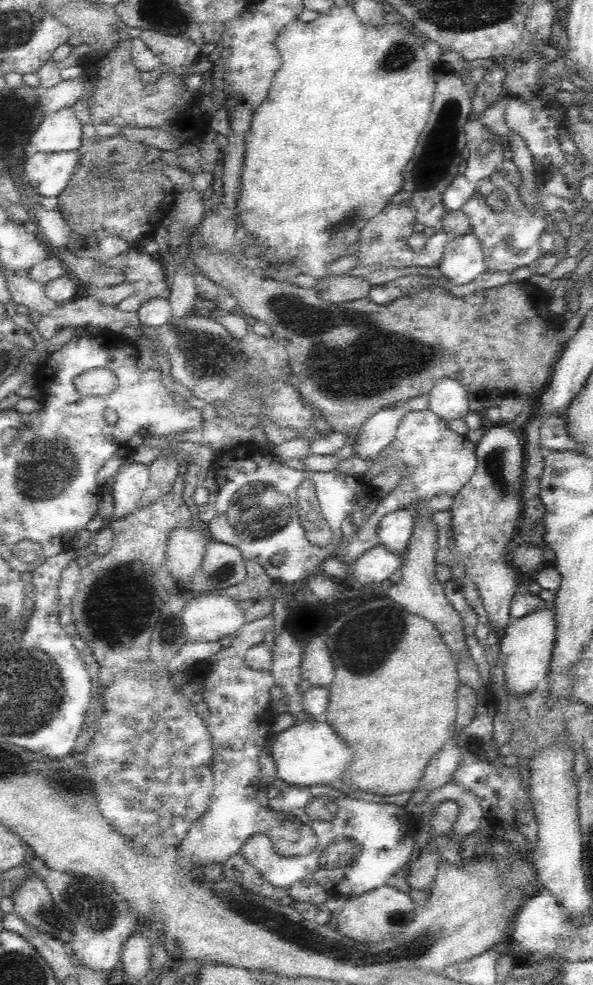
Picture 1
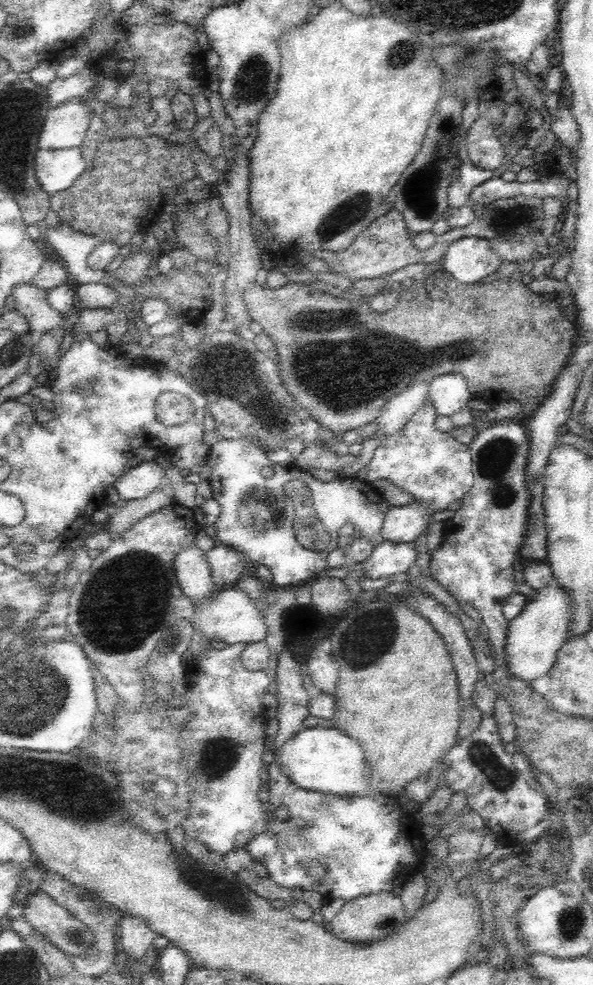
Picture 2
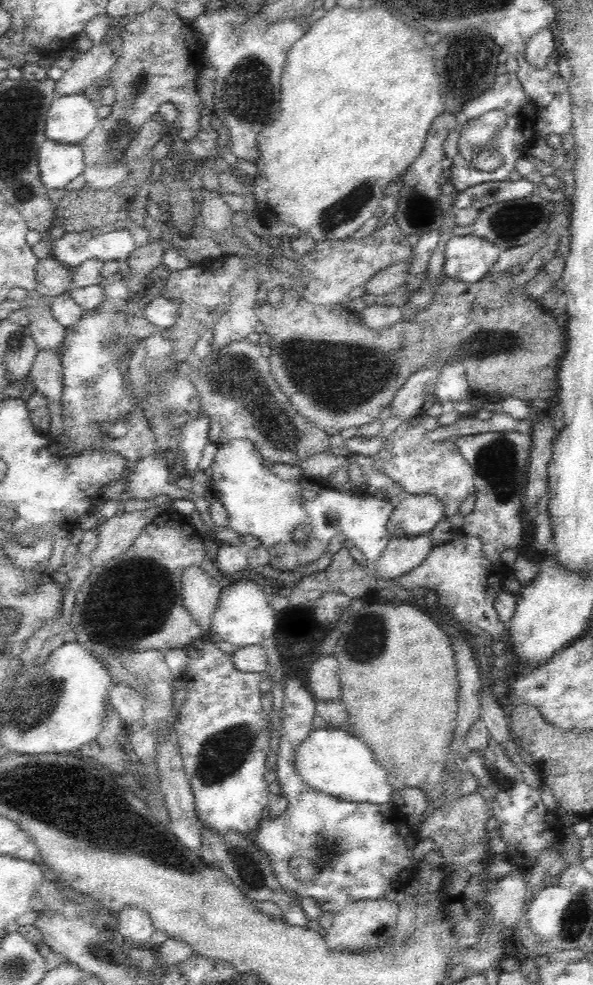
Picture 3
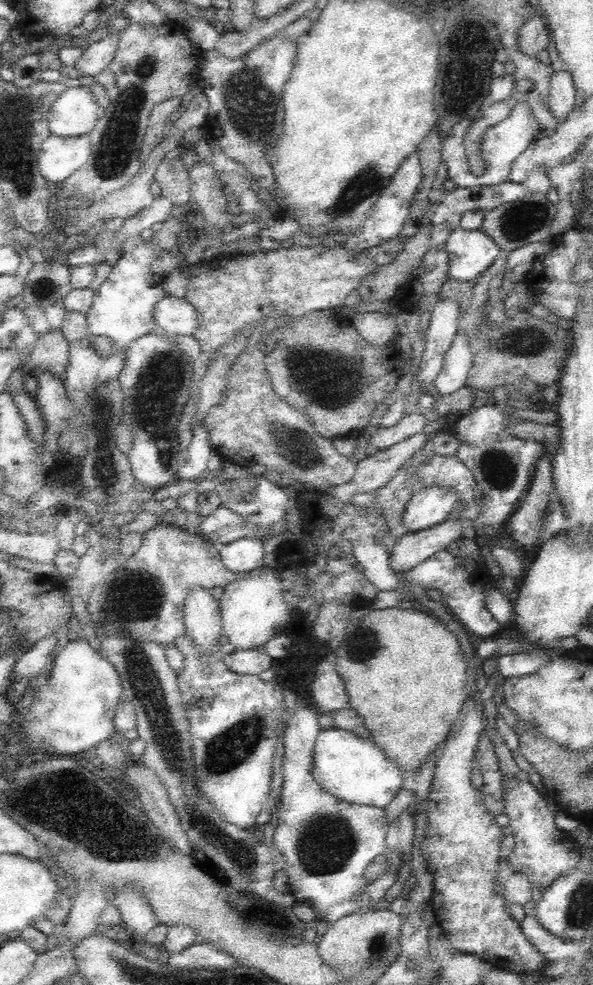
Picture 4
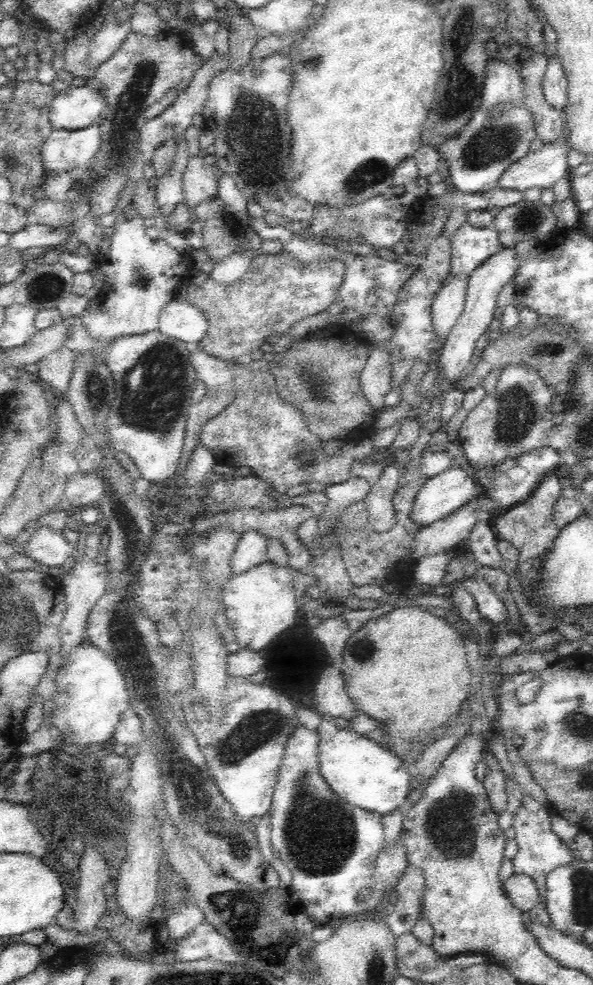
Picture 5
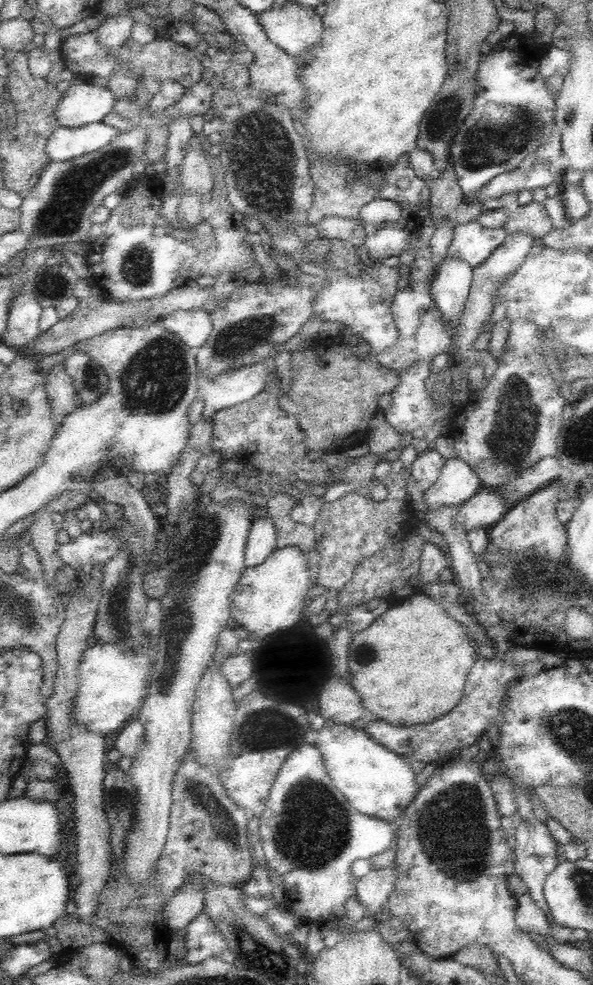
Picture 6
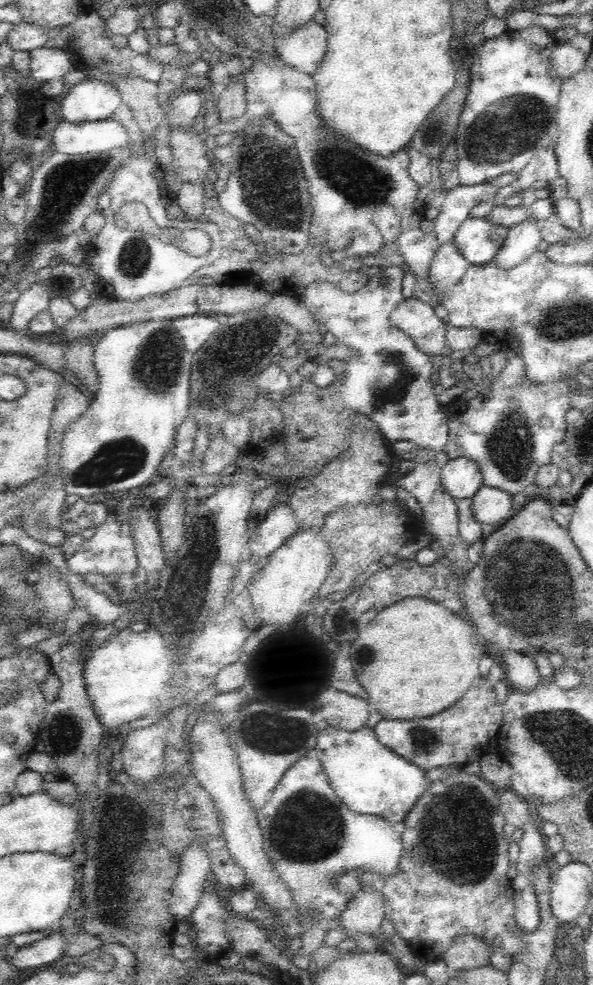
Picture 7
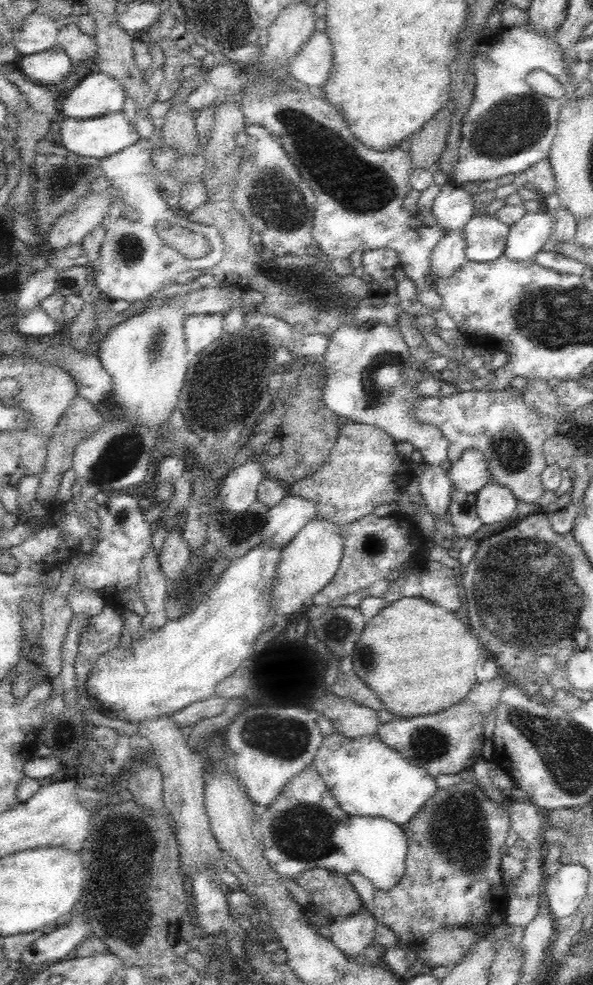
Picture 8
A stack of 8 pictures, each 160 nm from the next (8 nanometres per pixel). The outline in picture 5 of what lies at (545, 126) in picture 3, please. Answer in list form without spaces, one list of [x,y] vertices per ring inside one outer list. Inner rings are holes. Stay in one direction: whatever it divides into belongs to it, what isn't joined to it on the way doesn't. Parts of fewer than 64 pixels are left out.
[[[556,55],[547,60],[547,67],[542,80],[545,99],[555,108],[561,111],[566,106],[568,98],[567,76],[562,63]]]

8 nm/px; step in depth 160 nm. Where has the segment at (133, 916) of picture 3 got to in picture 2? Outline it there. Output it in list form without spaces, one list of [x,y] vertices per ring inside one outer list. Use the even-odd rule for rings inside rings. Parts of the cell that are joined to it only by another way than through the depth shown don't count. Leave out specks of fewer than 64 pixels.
[[[123,917],[117,934],[122,944],[122,950],[127,954],[129,961],[136,963],[141,956],[144,956],[156,935],[148,926],[146,921],[138,917]]]

